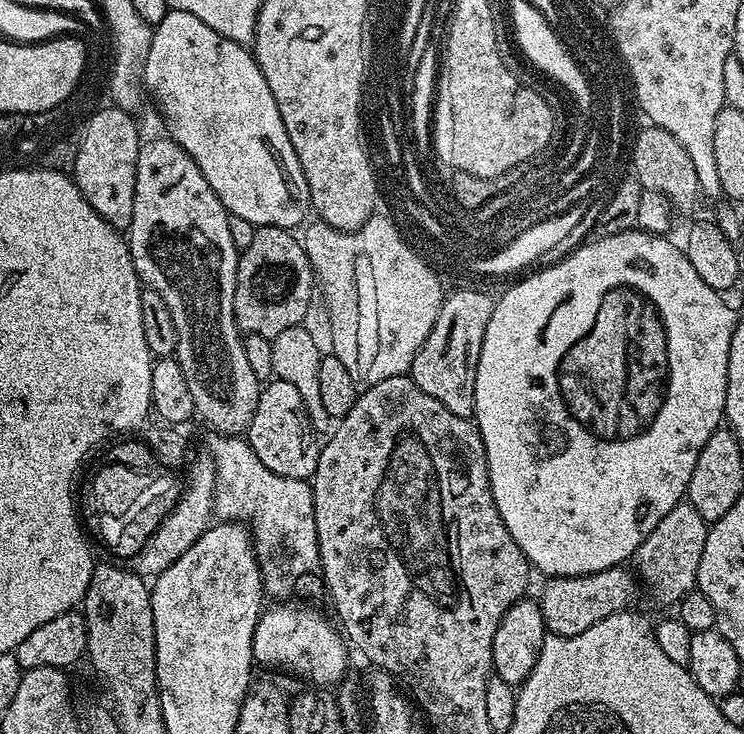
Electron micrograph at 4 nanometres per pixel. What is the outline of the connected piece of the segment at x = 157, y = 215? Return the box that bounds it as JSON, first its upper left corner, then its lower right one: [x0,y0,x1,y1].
[126,138,262,434]

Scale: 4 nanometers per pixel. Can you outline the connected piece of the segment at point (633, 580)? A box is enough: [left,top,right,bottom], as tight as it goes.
[538,567,638,636]

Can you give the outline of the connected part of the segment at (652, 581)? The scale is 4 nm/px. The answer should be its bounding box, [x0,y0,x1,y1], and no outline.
[634,502,709,606]

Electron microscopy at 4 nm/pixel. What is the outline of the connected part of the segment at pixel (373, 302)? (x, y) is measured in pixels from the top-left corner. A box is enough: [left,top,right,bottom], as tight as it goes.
[302,220,440,389]

